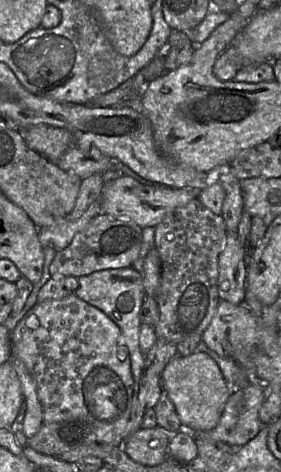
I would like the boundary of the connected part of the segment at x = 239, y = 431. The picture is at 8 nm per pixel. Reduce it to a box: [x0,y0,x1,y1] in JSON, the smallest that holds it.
[193,383,264,448]

